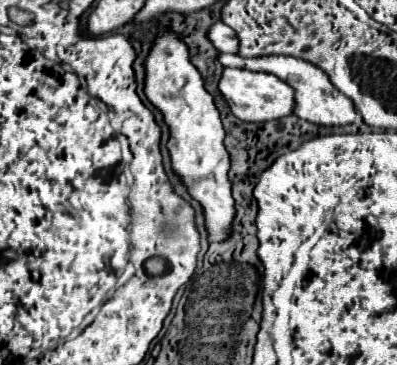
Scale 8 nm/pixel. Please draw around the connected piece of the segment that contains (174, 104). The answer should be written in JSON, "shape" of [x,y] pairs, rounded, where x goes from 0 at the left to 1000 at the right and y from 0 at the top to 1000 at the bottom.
{"shape":[[[406,82],[395,93],[360,181],[365,181],[365,263],[411,312],[411,329],[426,345],[421,411],[426,411],[426,427],[431,427],[431,466],[456,493],[456,504],[471,515],[476,537],[506,559],[511,597],[516,597],[516,630],[521,630],[521,663],[526,668],[567,663],[587,636],[587,597],[592,597],[587,559],[592,553],[587,553],[587,537],[582,537],[582,499],[572,488],[577,422],[562,400],[567,356],[562,356],[562,340],[552,329],[552,307],[537,285],[537,263],[511,241],[511,214],[496,197],[496,186],[481,175],[471,126],[431,82]]]}

